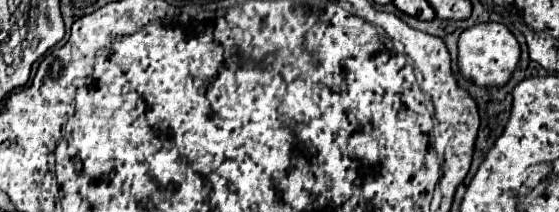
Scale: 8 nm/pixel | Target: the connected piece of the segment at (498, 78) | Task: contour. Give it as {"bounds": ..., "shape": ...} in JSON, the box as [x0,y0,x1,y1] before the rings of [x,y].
{"bounds":[458,23,520,87],"shape":[[[480,23],[462,31],[458,41],[458,65],[466,79],[482,87],[500,87],[508,83],[520,59],[520,45],[516,37],[500,23]]]}

